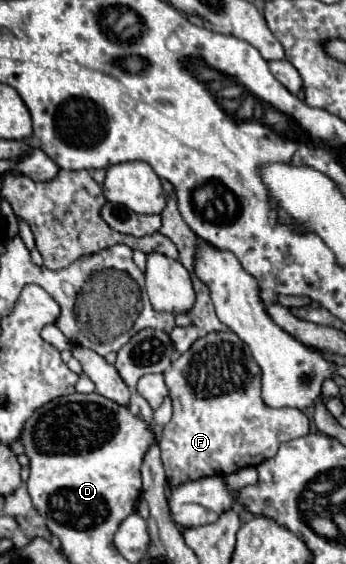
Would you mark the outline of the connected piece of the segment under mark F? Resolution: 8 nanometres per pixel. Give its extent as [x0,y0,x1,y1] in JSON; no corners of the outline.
[159,331,309,489]

